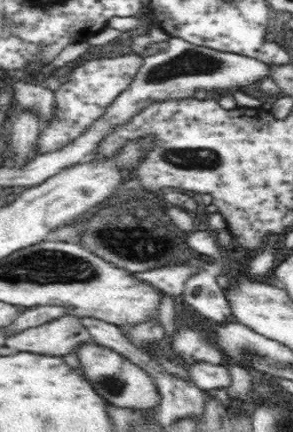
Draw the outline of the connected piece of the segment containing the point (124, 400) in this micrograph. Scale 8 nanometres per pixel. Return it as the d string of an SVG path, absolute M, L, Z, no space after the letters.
M79 344L75 348L81 368L87 370L87 378L91 378L93 386L99 394L113 406L132 409L137 412L156 410L160 403L160 394L153 378L145 370L133 364L118 352L99 344Z

